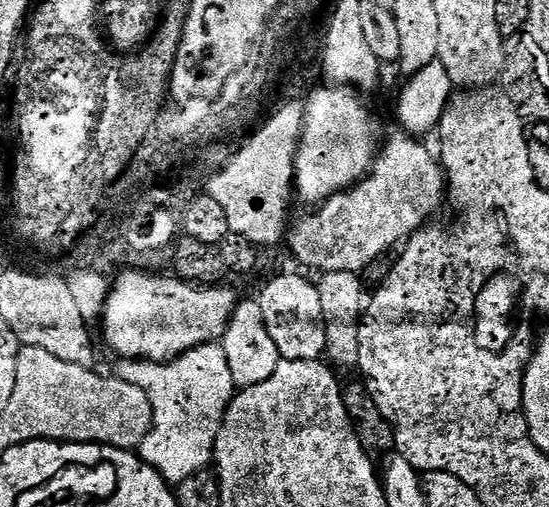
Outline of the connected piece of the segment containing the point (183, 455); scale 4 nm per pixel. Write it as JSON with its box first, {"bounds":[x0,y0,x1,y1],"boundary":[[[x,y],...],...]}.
{"bounds":[116,342,236,485],"boundary":[[[217,342],[201,343],[199,347],[193,347],[191,351],[164,363],[151,363],[144,359],[122,359],[119,364],[118,371],[116,370],[117,378],[146,391],[146,396],[150,398],[152,425],[140,448],[142,462],[158,471],[171,485],[183,483],[196,472],[207,470],[212,463],[214,441],[218,436],[219,427],[222,426],[222,418],[230,400],[236,394],[232,369],[228,369],[228,357],[224,357],[222,346]]]}

